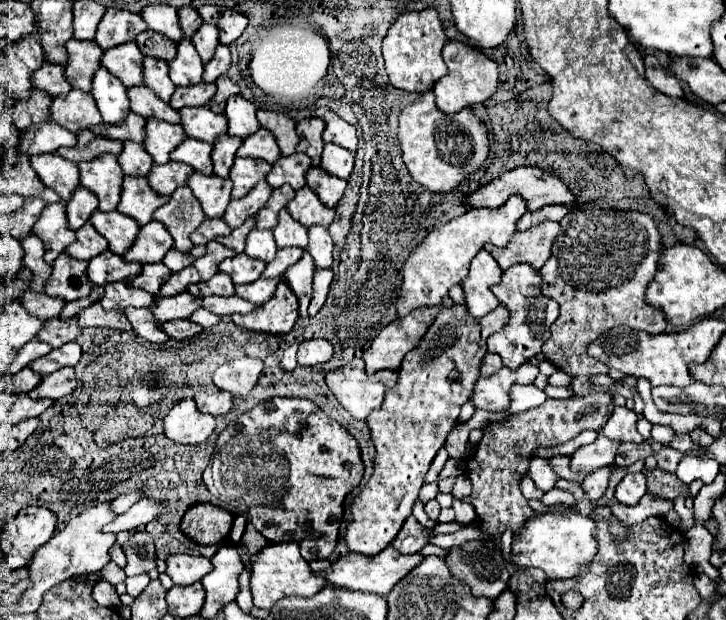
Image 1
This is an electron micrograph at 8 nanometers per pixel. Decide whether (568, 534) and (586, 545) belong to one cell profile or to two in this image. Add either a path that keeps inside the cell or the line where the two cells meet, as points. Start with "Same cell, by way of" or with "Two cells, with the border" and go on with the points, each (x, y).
Same cell, by way of (578, 537)

